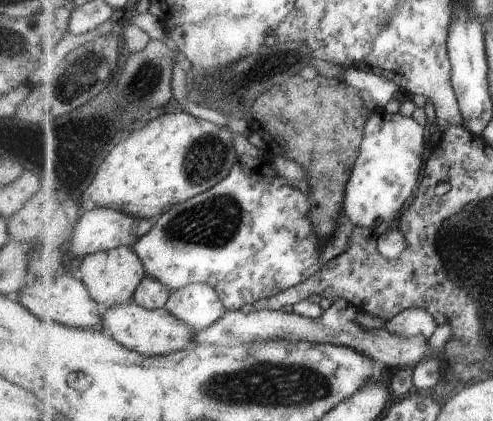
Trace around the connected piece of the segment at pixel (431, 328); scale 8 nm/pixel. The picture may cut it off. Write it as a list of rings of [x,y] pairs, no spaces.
[[[422,308],[405,309],[395,318],[386,321],[385,330],[391,334],[402,336],[402,338],[411,338],[414,336],[430,336],[435,335],[438,329],[435,317],[431,316]]]

